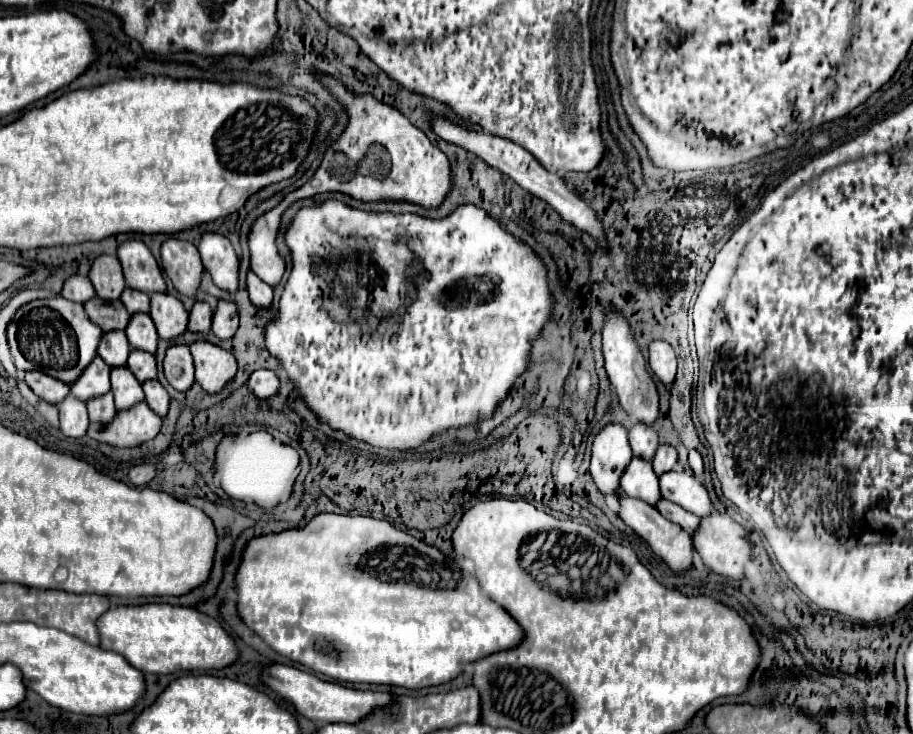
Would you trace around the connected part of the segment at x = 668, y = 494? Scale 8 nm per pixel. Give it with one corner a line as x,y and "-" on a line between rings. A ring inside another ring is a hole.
678,471
664,473
664,477
660,477
660,491
664,499
676,501
676,505
698,515
700,519
708,517
714,511
706,487
694,481
688,473

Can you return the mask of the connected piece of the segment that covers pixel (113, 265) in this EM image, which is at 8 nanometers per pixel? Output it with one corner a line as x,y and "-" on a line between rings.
112,255
96,257
96,261
90,267
88,277
92,279
96,295
106,299
106,301
120,299
120,293
126,287
120,261
116,257
112,257

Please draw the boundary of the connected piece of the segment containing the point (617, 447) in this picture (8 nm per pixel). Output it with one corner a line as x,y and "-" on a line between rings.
620,423
606,425
594,439
590,473
596,487
606,495
614,497
620,493
620,479
632,461
628,445
628,431

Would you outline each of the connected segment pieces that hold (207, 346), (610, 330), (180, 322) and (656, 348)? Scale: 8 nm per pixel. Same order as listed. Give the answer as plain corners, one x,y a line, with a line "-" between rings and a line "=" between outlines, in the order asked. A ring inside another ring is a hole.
194,341
190,345
190,353
194,357
196,381
204,387
204,391
218,393
226,383
234,379
236,359
230,351
208,341
=
608,309
606,325
602,331
602,345
604,345
604,361
606,361
604,367
608,371
614,391
618,393
620,405
636,421
640,421
644,425
654,425
660,417
660,397
658,397
654,379
646,369
646,361
644,361
644,357
632,337
630,325
626,323
626,319
618,311
=
156,291
150,295
150,317
162,339
174,339
186,331
188,311
180,299
166,291
=
650,341
648,345
648,357
650,357
650,369
652,373
664,383
672,385
676,377
676,355
670,343
666,341

